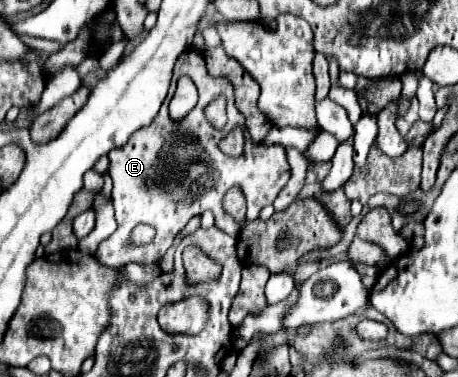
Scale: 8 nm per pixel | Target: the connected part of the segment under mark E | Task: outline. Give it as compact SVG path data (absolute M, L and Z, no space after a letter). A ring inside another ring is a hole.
M185 52L175 64L171 90L169 90L157 118L147 128L141 128L139 132L135 132L123 148L115 148L115 152L109 154L111 178L113 178L113 208L115 208L115 220L117 220L119 228L115 230L115 234L111 234L107 240L103 240L99 244L95 256L101 264L105 264L109 268L119 268L119 266L125 266L129 262L139 262L139 264L159 262L163 258L163 254L167 252L167 248L171 246L173 238L185 228L185 224L193 216L201 215L203 210L211 210L215 226L228 235L237 238L239 236L239 224L233 218L229 218L221 208L221 200L223 200L225 192L233 186L241 186L241 190L243 190L247 207L246 220L248 221L257 220L263 206L273 204L279 190L291 178L291 170L289 170L289 164L287 164L287 158L285 158L285 150L279 144L271 144L271 146L255 144L251 140L251 136L245 134L243 156L239 156L239 158L225 156L217 148L217 142L223 136L227 136L235 124L245 128L243 114L235 108L235 98L233 98L233 92L231 92L231 84L227 84L225 80L213 80L207 74L205 60L203 60L201 54ZM181 76L189 76L195 82L197 92L199 92L199 102L193 108L193 112L181 124L173 124L171 118L169 118L169 102L173 98L177 80ZM217 96L225 96L227 102L233 106L233 116L227 116L227 126L223 130L215 130L205 116L205 106L211 100L215 100ZM173 138L193 140L195 146L197 146L197 152L193 156L189 154L189 160L183 162L185 166L179 164ZM189 164L199 164L201 174L189 174ZM137 224L149 224L149 226L155 228L155 238L153 238L151 244L143 244L143 246L133 244L131 246L131 232ZM169 226L179 226L179 232L171 232Z

